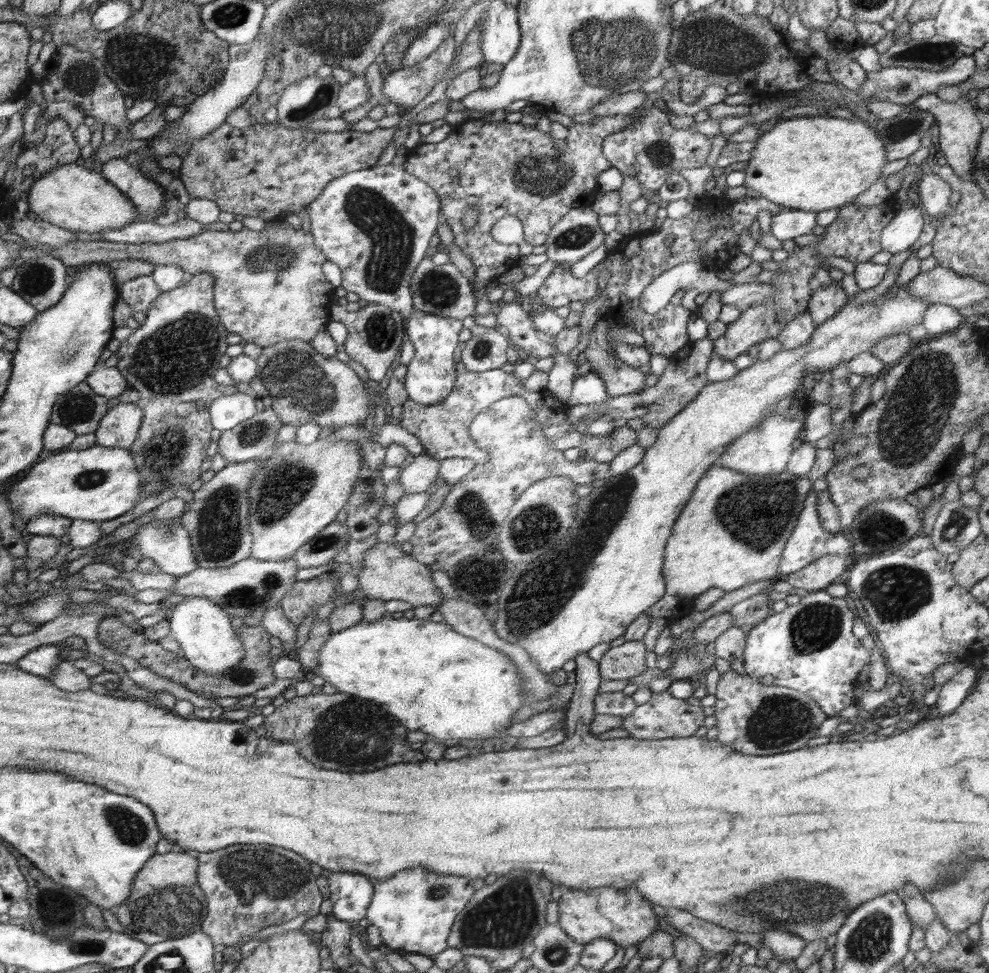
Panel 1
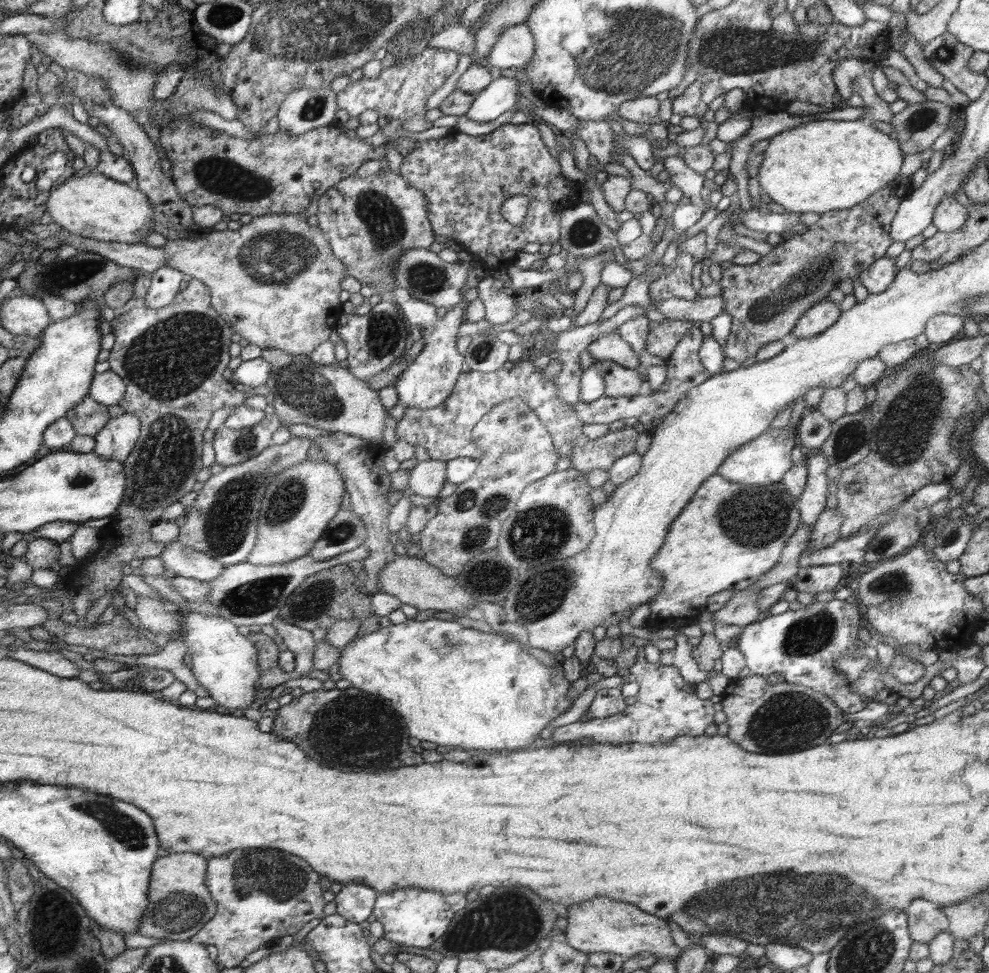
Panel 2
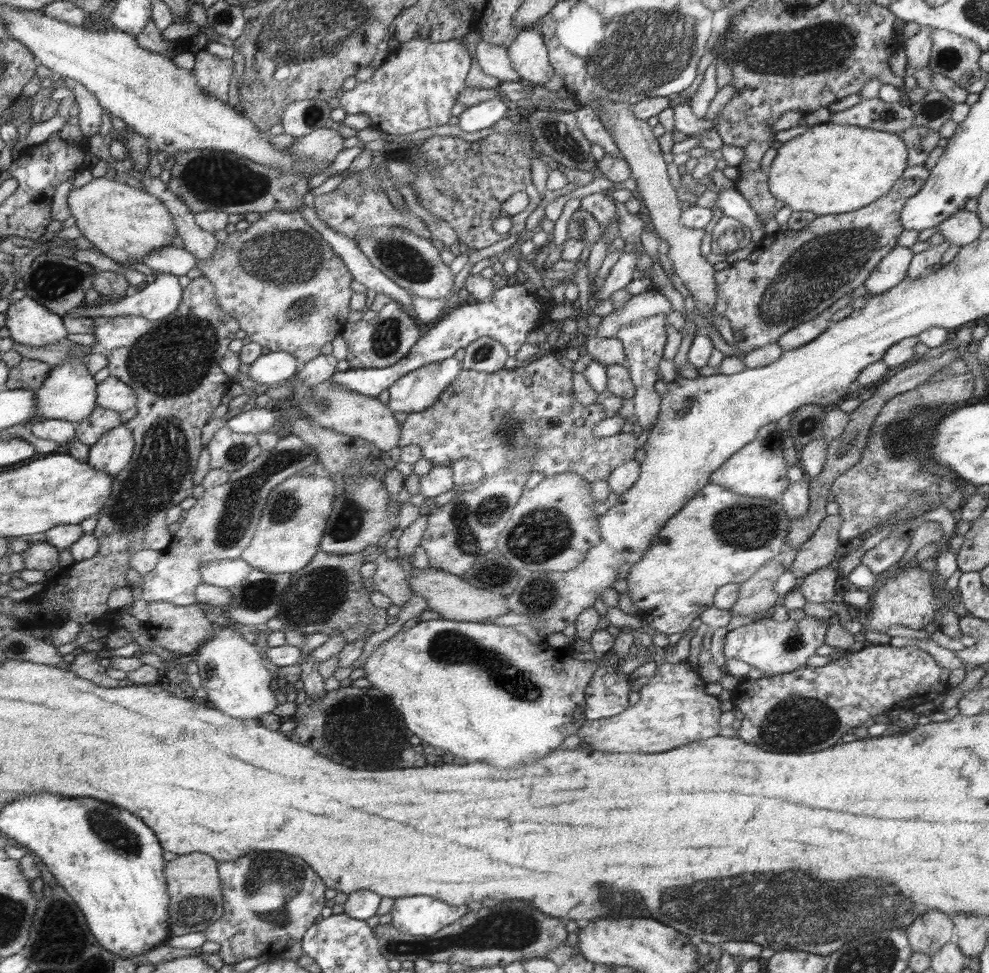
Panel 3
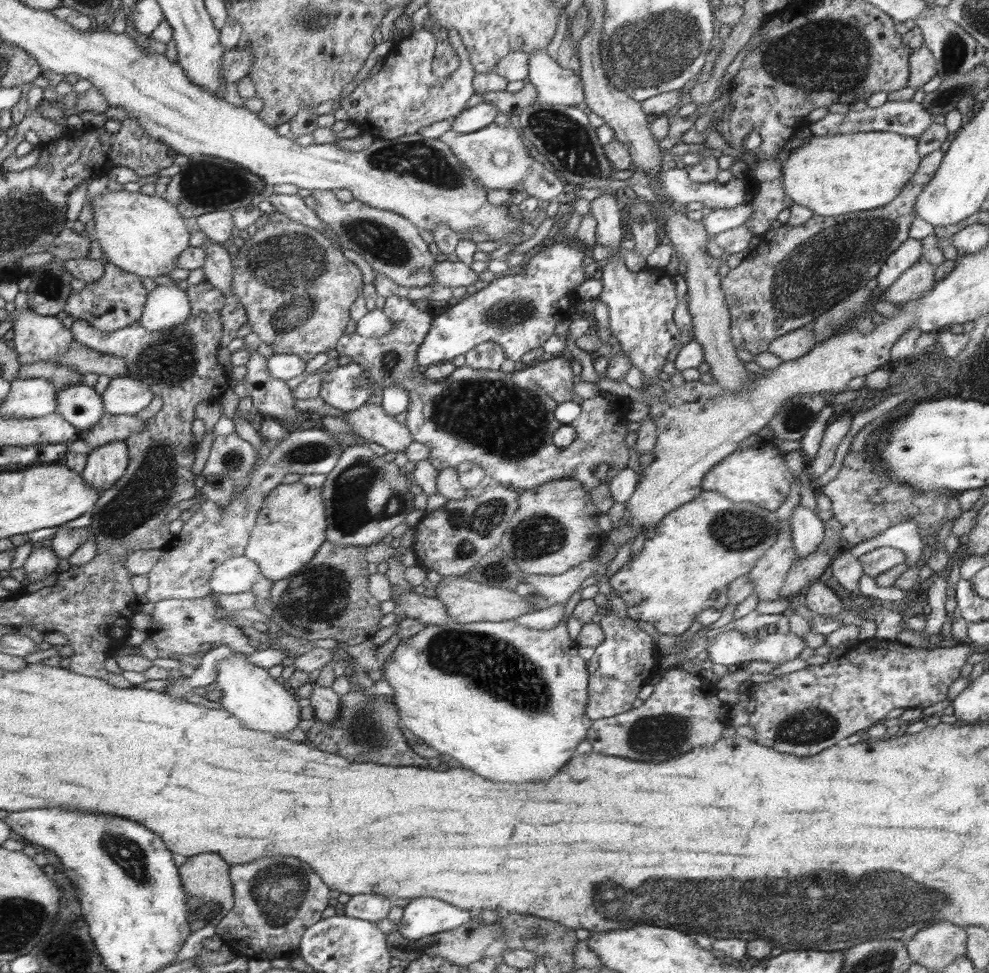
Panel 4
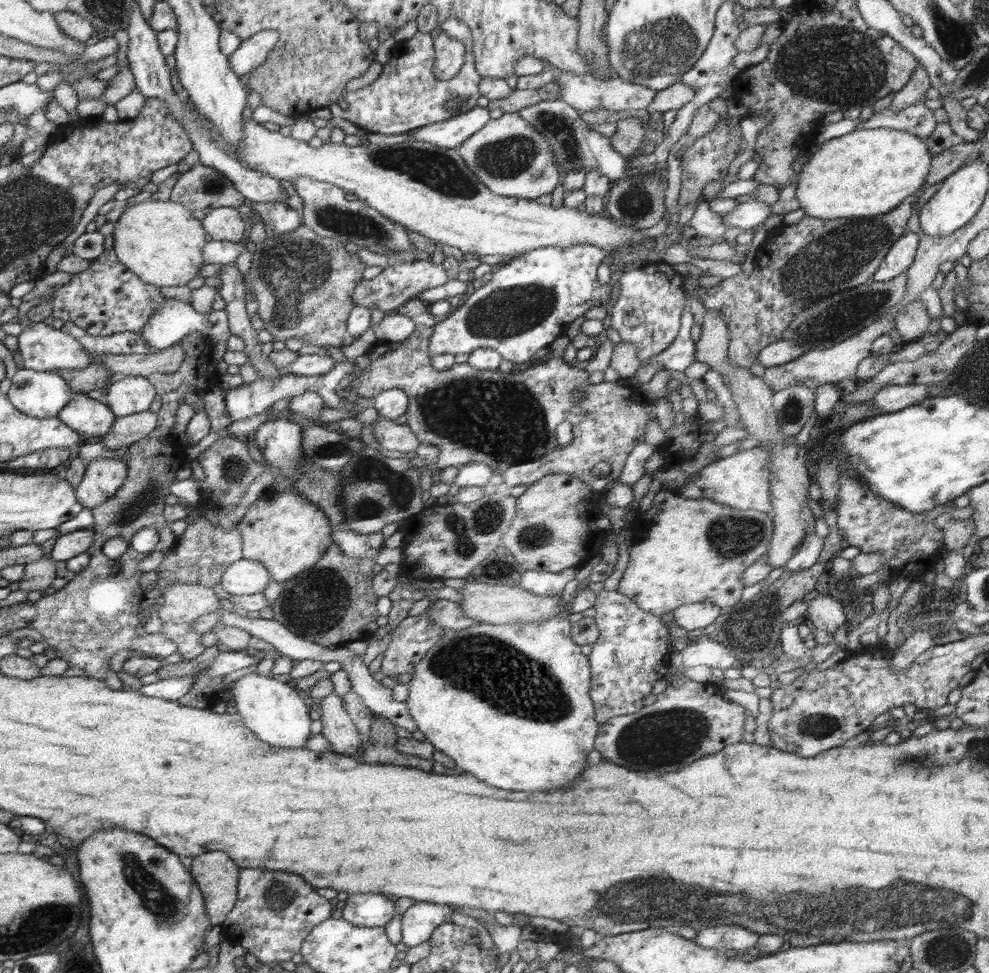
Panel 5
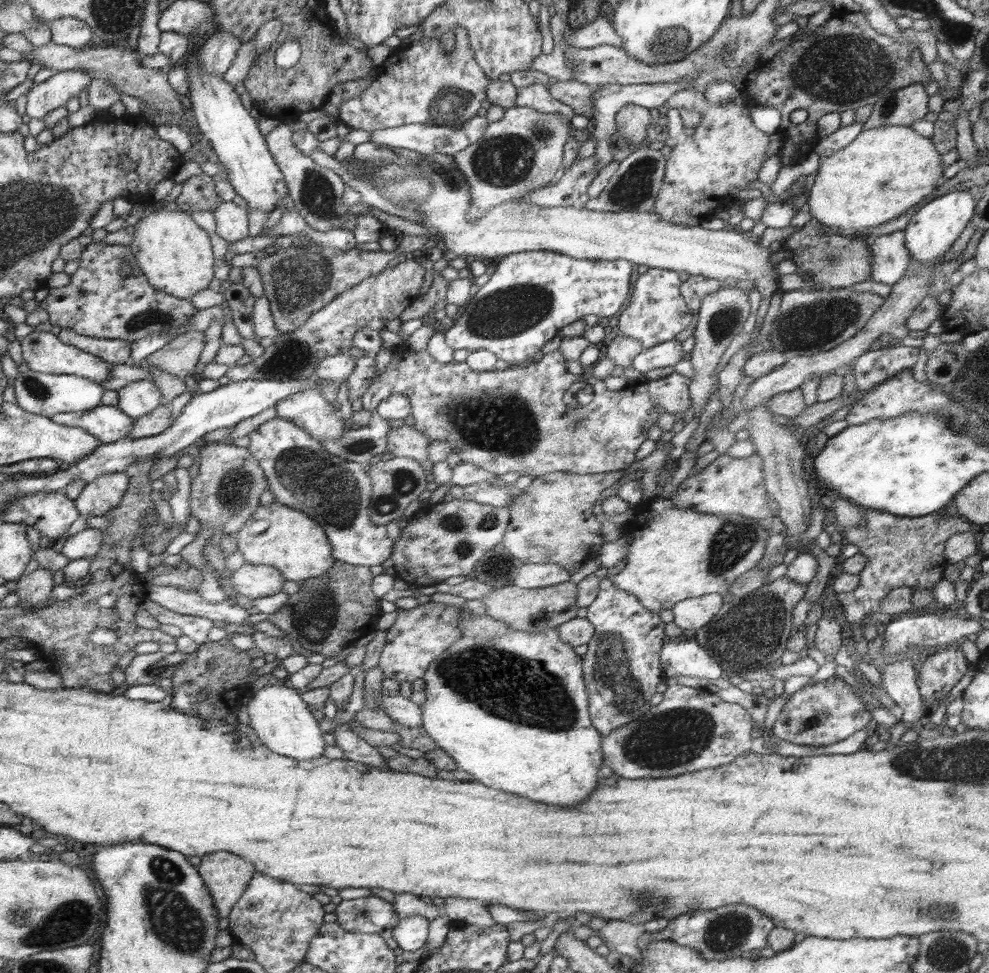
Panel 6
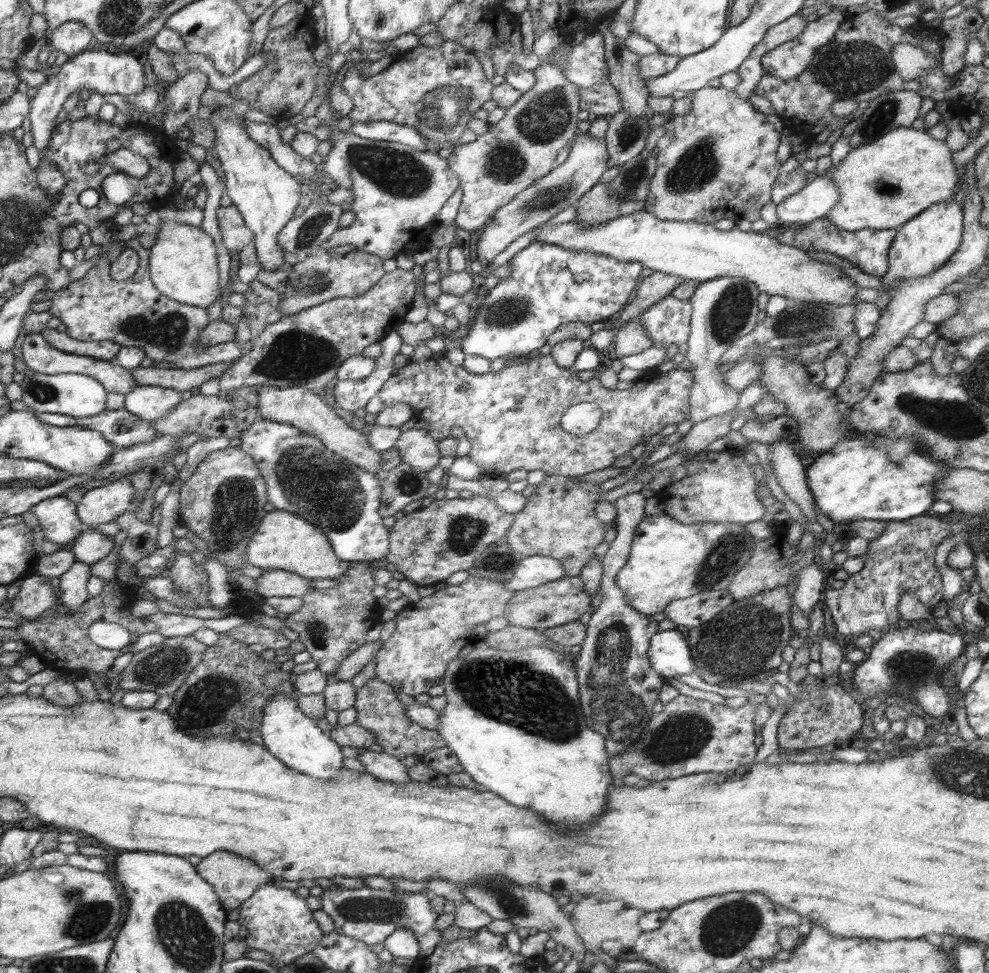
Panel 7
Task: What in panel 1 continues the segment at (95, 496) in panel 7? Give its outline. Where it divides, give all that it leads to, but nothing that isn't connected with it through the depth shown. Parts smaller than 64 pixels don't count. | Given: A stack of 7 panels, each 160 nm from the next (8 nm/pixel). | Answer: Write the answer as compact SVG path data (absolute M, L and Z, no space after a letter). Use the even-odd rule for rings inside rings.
M118 403L99 422L95 434L98 446L132 449L144 424L144 411L134 403Z

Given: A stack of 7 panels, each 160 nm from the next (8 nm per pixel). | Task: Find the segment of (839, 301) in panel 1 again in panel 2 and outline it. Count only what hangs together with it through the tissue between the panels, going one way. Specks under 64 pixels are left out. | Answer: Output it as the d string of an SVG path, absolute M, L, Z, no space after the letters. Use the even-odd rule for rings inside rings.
M827 297L824 301L814 305L800 318L793 334L799 339L816 336L830 328L840 315L840 305Z

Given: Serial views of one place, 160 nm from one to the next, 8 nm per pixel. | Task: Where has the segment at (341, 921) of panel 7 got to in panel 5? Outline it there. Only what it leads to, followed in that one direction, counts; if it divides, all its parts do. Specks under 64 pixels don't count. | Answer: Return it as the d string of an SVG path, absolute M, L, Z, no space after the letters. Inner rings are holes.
M383 894L349 895L342 910L342 918L358 928L384 927L397 914L394 903Z

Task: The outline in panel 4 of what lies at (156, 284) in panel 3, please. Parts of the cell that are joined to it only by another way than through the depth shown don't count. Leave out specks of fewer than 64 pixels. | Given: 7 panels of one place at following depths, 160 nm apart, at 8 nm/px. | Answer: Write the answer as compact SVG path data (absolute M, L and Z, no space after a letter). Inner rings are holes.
M158 285L149 292L139 323L156 332L182 324L191 313L187 292L178 286Z

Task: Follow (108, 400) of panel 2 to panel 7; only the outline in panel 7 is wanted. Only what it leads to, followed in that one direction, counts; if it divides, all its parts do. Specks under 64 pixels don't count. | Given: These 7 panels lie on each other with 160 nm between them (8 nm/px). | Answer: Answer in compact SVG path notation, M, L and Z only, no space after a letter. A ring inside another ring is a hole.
M140 386L125 395L124 409L149 423L170 414L184 400L181 391L162 386Z

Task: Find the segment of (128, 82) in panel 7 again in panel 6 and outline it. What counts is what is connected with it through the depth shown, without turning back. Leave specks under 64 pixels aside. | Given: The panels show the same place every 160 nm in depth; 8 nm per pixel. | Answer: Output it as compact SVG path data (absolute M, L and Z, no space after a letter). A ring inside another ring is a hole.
M72 69L64 72L54 72L46 82L41 84L34 83L32 88L27 90L26 114L30 119L43 119L50 112L65 106L65 103L72 98L76 98L90 85L90 75L84 69Z

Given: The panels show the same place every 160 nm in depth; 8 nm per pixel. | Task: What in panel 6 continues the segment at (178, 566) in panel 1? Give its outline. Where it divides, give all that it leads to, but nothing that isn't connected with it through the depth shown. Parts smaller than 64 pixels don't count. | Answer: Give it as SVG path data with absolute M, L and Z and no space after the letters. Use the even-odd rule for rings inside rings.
M244 564L230 575L230 586L237 594L249 599L273 596L282 591L284 576L276 568Z

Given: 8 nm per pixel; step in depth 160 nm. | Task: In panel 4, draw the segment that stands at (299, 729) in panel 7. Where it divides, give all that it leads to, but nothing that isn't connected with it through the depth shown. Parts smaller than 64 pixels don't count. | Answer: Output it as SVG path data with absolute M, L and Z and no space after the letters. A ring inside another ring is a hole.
M233 652L228 658L219 660L218 674L215 680L222 691L220 704L222 709L235 718L241 719L244 726L252 730L260 730L273 734L276 738L284 738L289 732L296 730L298 718L298 700L286 690L280 682L276 682L265 667L256 666L242 652Z

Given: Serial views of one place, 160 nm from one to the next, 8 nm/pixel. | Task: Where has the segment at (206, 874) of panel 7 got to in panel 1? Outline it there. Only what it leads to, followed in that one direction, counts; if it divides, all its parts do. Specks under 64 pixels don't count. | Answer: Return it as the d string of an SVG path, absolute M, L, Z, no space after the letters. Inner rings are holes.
M156 853L150 858L137 874L129 900L112 908L120 924L126 927L126 934L153 945L200 931L207 913L208 899L197 882L199 869L194 853Z

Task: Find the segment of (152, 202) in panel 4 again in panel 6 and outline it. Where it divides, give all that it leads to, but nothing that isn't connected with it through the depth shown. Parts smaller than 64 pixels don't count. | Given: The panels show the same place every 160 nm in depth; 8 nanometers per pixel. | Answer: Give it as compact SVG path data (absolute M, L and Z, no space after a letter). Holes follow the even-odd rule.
M159 208L146 213L144 219L136 224L134 229L134 241L131 249L137 258L138 264L149 279L150 284L158 290L165 291L166 294L177 295L178 298L191 300L192 296L206 290L208 284L214 278L214 254L212 254L212 244L208 238L208 232L202 230L187 213L182 211L168 211Z

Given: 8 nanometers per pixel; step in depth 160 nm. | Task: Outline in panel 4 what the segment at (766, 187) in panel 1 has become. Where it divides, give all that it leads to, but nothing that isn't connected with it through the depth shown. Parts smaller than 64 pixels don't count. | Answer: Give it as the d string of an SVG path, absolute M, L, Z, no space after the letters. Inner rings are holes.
M856 132L850 134L834 134L828 136L812 136L812 139L806 140L804 144L800 144L799 148L792 150L789 159L784 167L782 166L782 182L786 194L800 206L810 208L815 216L836 217L848 213L860 213L867 210L877 209L878 207L886 206L897 197L901 190L904 189L913 178L913 174L921 167L921 158L918 156L918 139L908 136L901 136L892 132Z

